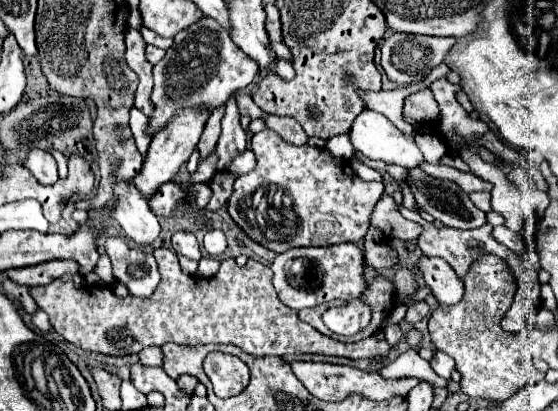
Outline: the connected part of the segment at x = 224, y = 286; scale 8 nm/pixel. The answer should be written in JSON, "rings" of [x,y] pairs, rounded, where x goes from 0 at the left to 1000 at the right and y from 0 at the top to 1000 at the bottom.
{"rings":[[[285,601],[278,606],[278,630],[289,664],[289,689],[281,693],[274,723],[263,723],[263,732],[249,732],[246,723],[224,723],[213,727],[199,698],[152,698],[134,703],[127,684],[95,684],[77,698],[56,698],[63,737],[88,766],[88,781],[95,800],[124,835],[170,859],[188,864],[235,864],[253,859],[260,844],[271,839],[292,839],[292,835],[321,835],[321,839],[357,839],[357,835],[389,835],[389,839],[421,839],[435,849],[439,859],[453,869],[475,869],[475,864],[539,864],[539,859],[572,859],[572,864],[600,864],[600,869],[622,869],[622,873],[672,873],[690,869],[701,849],[701,839],[686,825],[676,825],[672,815],[643,830],[643,835],[608,835],[600,825],[590,825],[575,810],[568,810],[554,786],[539,781],[532,757],[507,742],[496,723],[489,693],[486,693],[486,650],[471,645],[457,630],[446,630],[439,650],[425,650],[421,630],[403,630],[396,640],[396,655],[382,674],[346,674],[332,669],[321,650],[317,620],[306,606]]]}

